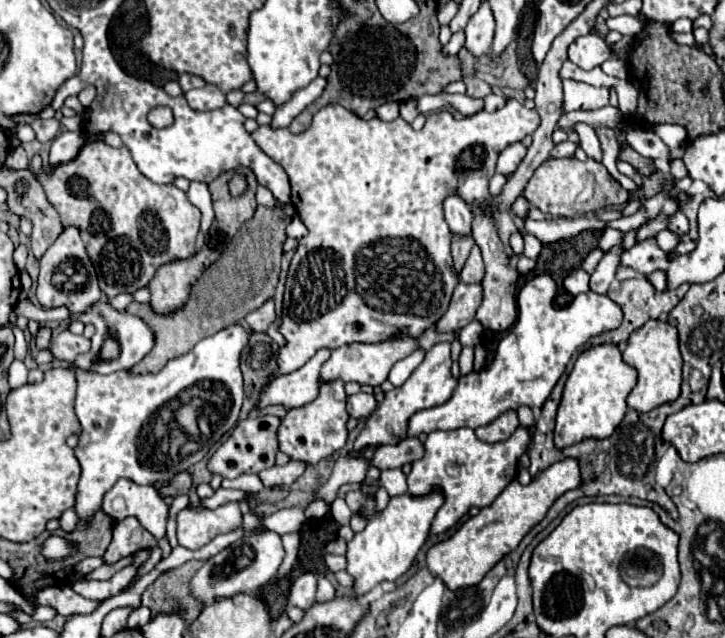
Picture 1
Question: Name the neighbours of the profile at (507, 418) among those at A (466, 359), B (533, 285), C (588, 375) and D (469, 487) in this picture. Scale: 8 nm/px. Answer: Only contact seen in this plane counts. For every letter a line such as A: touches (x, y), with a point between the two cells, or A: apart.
A: apart
B: touches (496, 417)
C: apart
D: touches (495, 441)

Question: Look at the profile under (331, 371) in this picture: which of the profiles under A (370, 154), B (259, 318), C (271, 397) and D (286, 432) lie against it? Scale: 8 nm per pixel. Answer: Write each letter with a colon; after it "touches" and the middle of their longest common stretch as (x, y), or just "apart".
A: touches (377, 341)
B: apart
C: touches (322, 366)
D: touches (334, 379)

